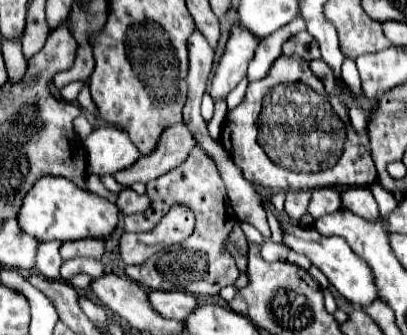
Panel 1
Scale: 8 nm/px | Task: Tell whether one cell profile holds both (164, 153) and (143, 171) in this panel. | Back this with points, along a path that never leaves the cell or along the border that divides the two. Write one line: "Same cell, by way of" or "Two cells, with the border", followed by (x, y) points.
Same cell, by way of (152, 162)

